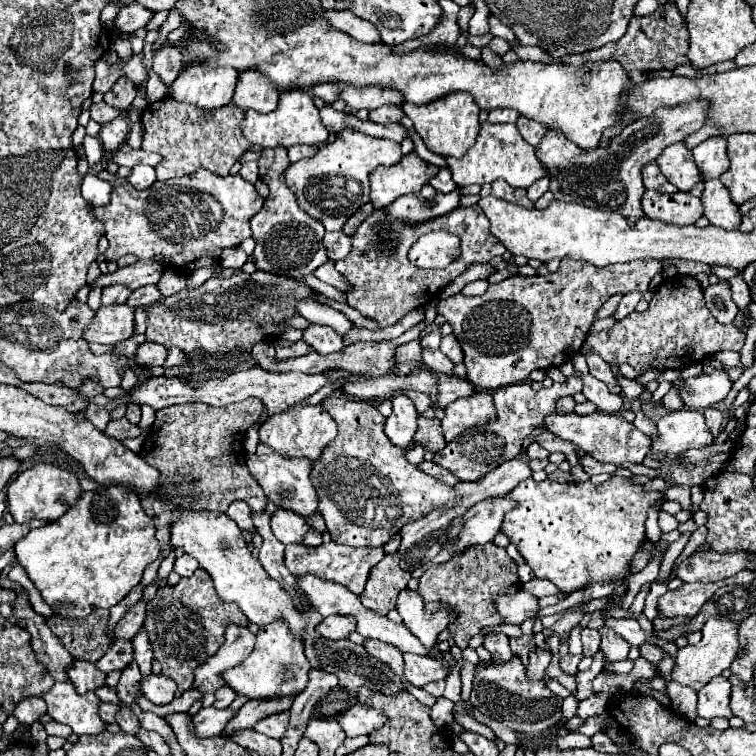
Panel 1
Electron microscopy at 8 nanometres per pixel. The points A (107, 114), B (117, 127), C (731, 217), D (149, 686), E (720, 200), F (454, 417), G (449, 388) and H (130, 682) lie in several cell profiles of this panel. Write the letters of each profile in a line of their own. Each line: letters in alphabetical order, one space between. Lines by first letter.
A
B
C E
D
F
G
H

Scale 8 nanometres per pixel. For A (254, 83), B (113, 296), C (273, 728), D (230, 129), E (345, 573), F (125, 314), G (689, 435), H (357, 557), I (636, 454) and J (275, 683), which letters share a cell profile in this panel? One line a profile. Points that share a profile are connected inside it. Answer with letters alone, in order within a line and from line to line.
A
B
C
D
E H
F
G
I
J

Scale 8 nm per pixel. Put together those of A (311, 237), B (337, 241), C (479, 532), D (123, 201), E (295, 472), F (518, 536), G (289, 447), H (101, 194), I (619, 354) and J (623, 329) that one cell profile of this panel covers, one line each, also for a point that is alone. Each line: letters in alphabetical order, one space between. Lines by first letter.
A
B
C
D
E
F
G
H
I J

